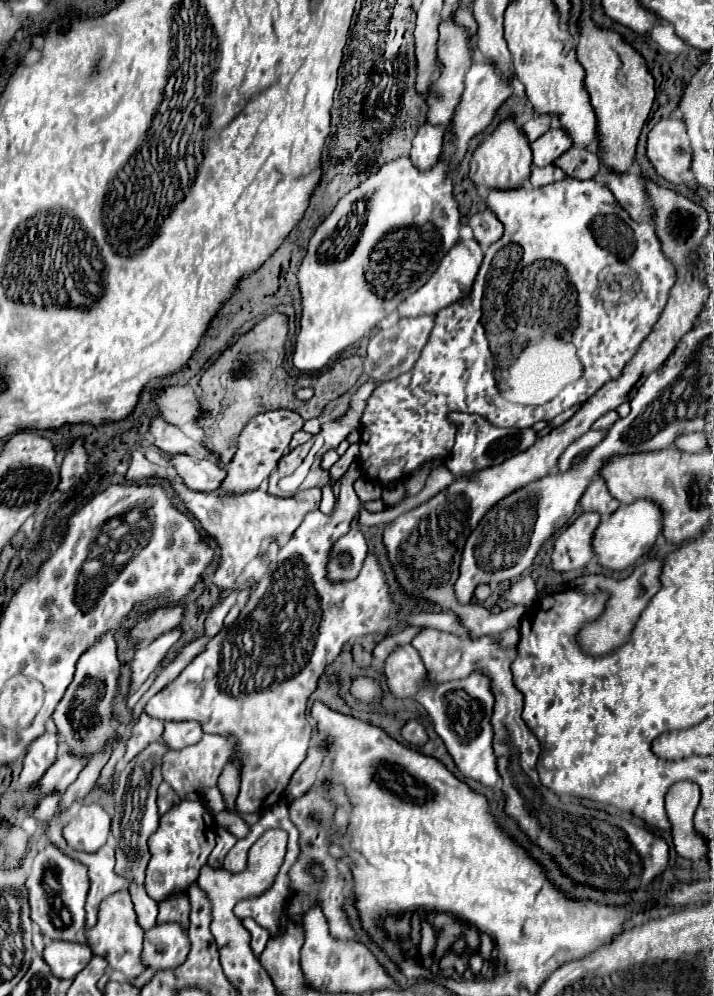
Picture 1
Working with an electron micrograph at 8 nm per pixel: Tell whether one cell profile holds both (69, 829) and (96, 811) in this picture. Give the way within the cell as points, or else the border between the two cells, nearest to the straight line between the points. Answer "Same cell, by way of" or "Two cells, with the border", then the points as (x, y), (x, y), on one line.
Same cell, by way of (83, 823)

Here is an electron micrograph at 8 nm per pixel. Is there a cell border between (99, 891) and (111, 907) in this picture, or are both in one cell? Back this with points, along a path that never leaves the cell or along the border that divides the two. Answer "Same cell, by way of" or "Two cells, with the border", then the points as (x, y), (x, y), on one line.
Two cells, with the border (89, 945), (86, 932), (97, 924), (100, 904), (108, 896), (111, 896), (112, 894), (119, 892), (120, 890), (127, 889)

